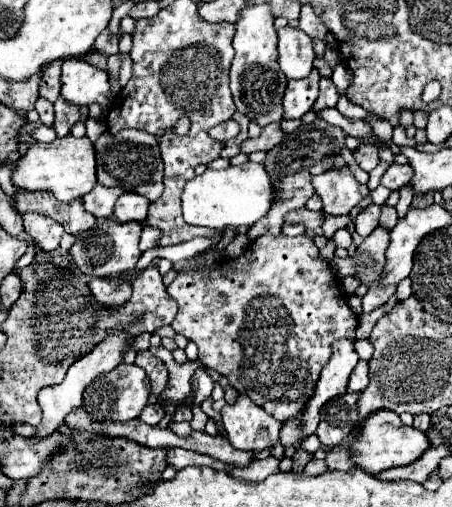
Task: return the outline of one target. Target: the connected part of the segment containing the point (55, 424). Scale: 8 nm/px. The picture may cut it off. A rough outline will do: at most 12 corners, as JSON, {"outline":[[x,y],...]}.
{"outline":[[109,334],[39,390],[43,438],[83,402],[95,376],[123,362],[131,338]]}

